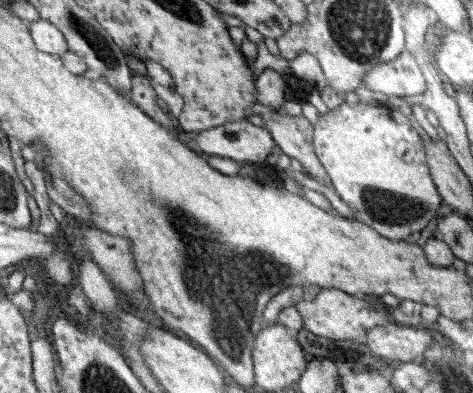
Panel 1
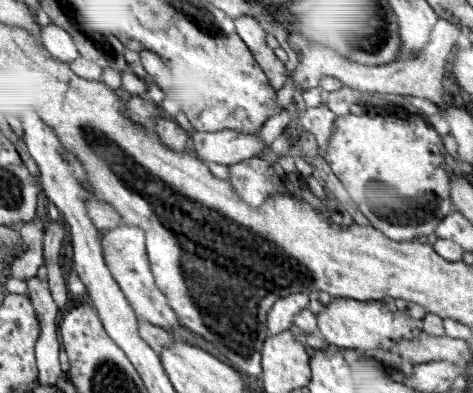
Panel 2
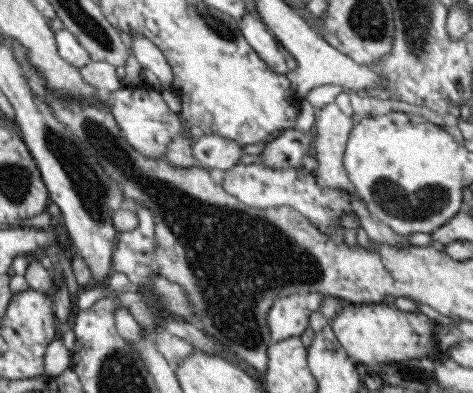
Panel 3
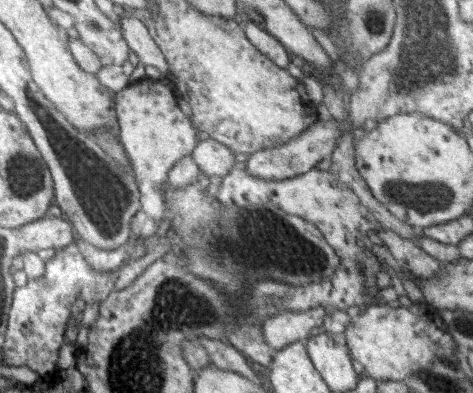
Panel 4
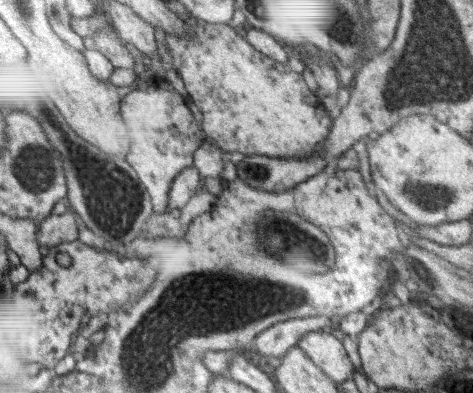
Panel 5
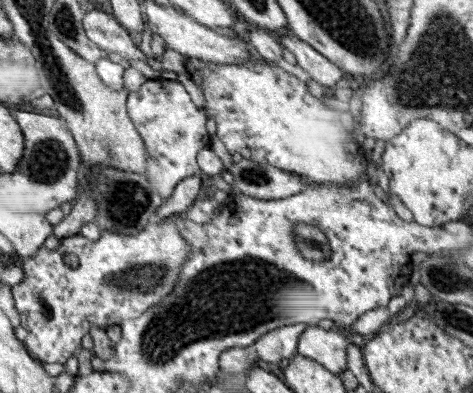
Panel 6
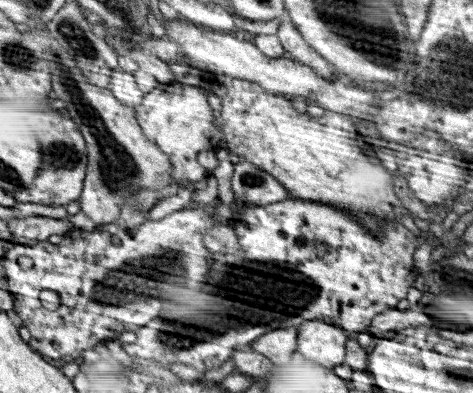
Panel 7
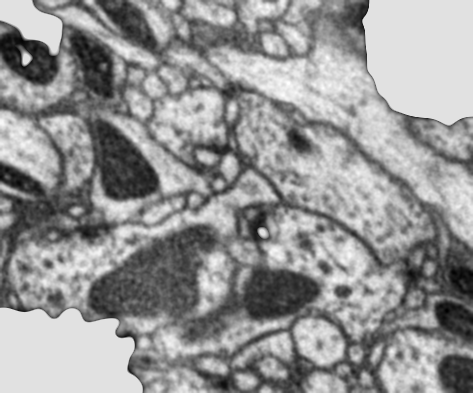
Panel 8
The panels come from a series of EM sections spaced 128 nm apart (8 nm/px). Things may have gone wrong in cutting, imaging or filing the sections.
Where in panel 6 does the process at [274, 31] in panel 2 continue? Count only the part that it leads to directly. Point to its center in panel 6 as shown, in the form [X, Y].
[204, 7]

